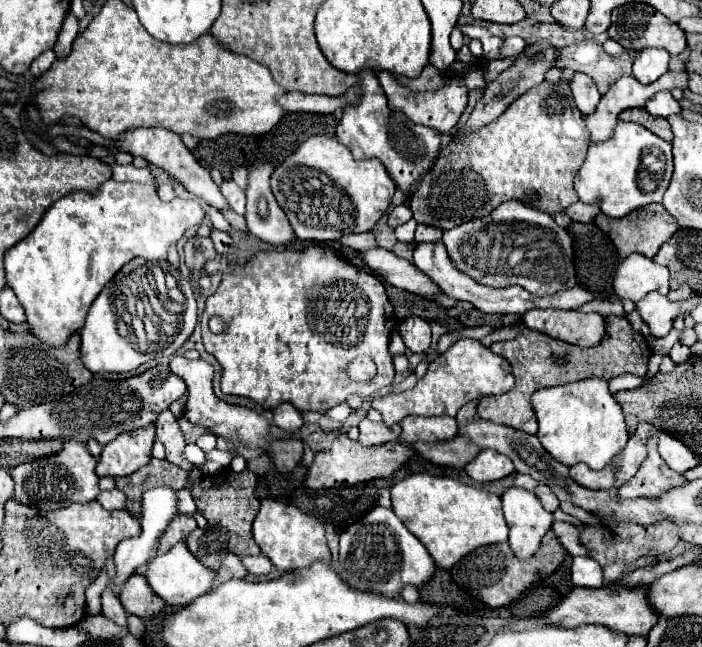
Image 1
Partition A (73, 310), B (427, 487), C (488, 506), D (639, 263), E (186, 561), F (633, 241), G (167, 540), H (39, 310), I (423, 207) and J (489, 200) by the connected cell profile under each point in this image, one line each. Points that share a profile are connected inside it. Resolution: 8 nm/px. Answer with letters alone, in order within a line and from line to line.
A H
B C
D
E
F
G
I J

